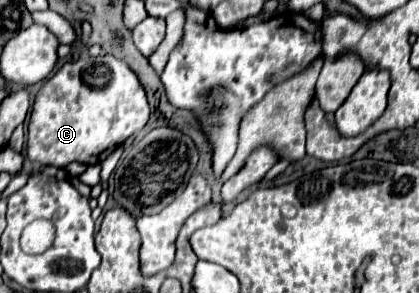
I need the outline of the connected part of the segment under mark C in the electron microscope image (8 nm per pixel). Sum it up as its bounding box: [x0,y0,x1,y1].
[27,55,149,167]

